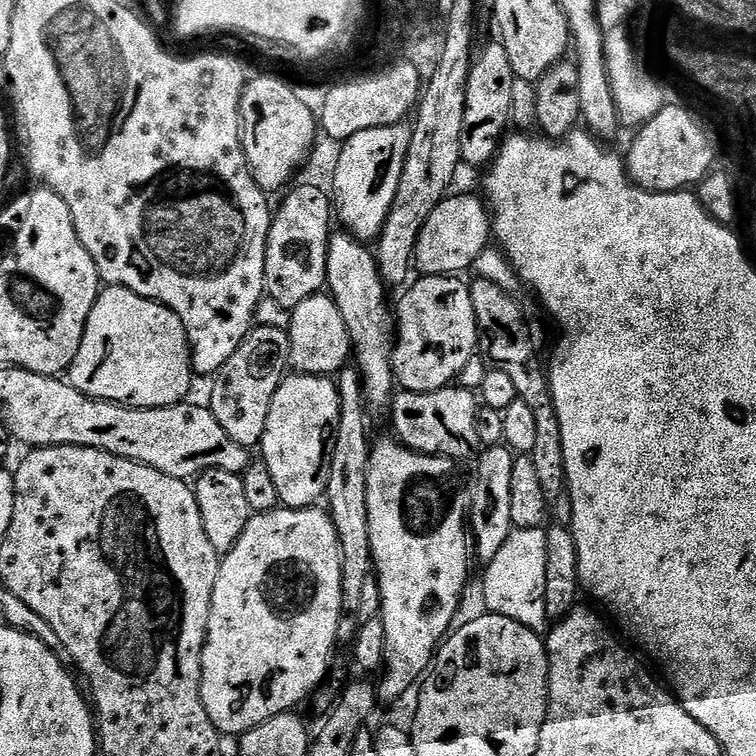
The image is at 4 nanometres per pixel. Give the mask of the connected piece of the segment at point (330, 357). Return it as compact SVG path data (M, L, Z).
M321 294L306 298L306 302L298 302L298 306L291 309L289 316L292 316L286 324L289 365L301 376L332 378L339 374L349 363L354 349L350 334L346 330L346 322L342 322L342 314L332 297Z

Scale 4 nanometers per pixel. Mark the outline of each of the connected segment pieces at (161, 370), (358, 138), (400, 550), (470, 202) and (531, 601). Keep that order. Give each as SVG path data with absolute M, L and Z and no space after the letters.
M108 286L90 310L82 346L70 369L70 383L82 394L94 400L109 400L112 404L126 404L129 408L168 408L189 399L194 373L188 347L188 335L174 310L157 300L147 300L129 288Z
M407 123L378 126L374 130L362 130L362 134L354 134L343 141L340 157L336 160L336 169L332 172L332 188L330 199L334 205L334 216L341 229L347 230L357 240L372 242L379 237L384 228L386 218L390 214L390 206L394 206L394 194L398 194L398 181L402 179L402 166L406 162L406 154L410 150L412 129Z
M395 438L380 440L377 444L375 441L370 448L366 474L368 537L375 578L382 598L379 619L382 626L386 626L386 654L379 677L381 680L378 680L381 701L400 700L412 687L417 687L421 677L431 669L440 645L457 623L460 595L468 584L470 528L466 521L470 500L466 495L466 480L464 484L456 468L459 467L455 460L416 452Z
M479 195L445 196L426 218L426 226L418 234L414 268L420 276L456 276L475 265L490 244L490 214Z
M539 528L513 529L502 549L486 565L482 598L491 615L514 618L532 631L543 631L549 623L546 614L546 538Z

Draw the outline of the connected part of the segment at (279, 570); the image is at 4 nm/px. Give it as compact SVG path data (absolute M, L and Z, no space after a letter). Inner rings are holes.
M323 507L310 508L275 508L272 512L258 512L242 530L242 538L228 552L223 553L220 562L220 577L214 582L214 594L210 602L210 618L208 619L208 633L204 639L202 650L202 706L206 706L206 714L217 732L225 737L239 737L250 731L254 726L266 722L266 718L274 718L283 712L293 711L304 699L311 697L325 683L324 675L328 672L328 663L332 660L332 651L338 648L336 635L339 620L343 616L342 594L342 546L338 542L338 530L334 526L331 516Z

